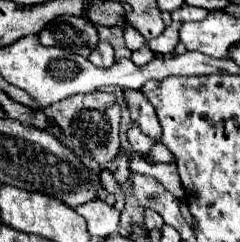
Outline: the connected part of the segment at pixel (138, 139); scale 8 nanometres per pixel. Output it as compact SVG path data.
M131 123L129 131L127 131L127 137L129 137L129 143L133 145L133 150L136 153L147 153L155 145L155 141L151 137L145 137L135 123Z

